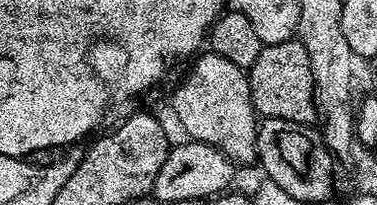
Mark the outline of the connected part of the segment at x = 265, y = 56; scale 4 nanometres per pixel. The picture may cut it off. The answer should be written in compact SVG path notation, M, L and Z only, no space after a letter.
M299 39L263 45L247 74L252 106L261 117L282 118L299 124L312 124L317 119L310 58Z

